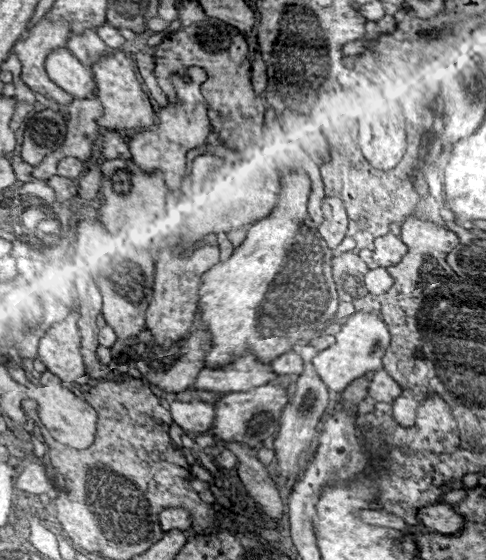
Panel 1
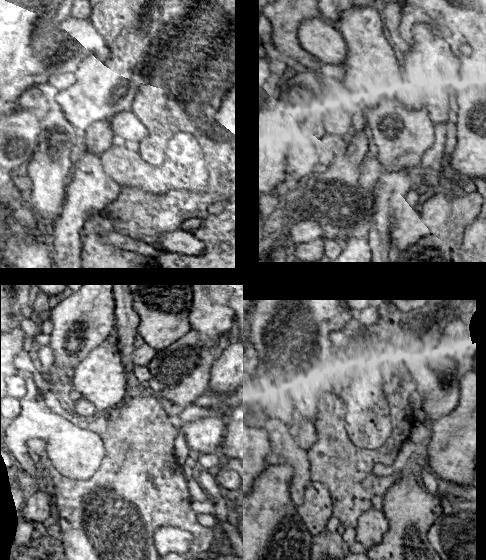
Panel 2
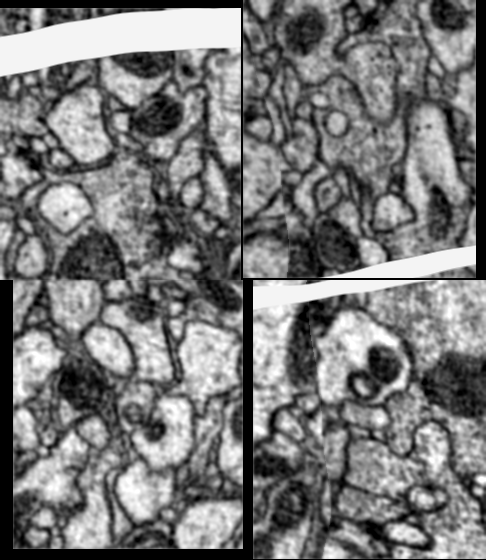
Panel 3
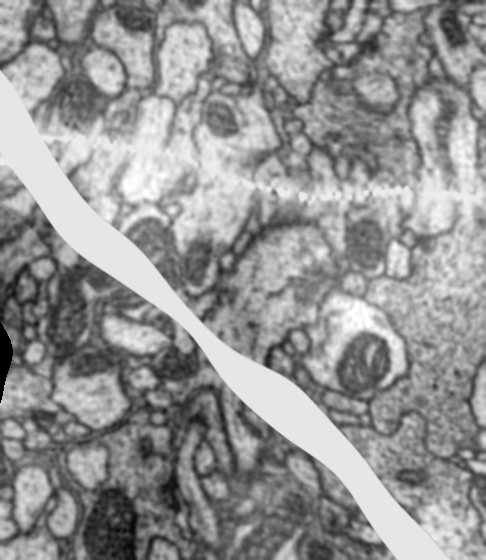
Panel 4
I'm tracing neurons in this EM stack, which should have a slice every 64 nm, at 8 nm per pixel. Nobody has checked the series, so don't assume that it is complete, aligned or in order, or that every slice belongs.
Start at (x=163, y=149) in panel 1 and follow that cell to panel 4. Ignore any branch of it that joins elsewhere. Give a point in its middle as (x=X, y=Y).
(x=186, y=52)

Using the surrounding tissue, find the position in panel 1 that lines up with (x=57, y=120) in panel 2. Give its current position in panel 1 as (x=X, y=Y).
(x=313, y=386)

